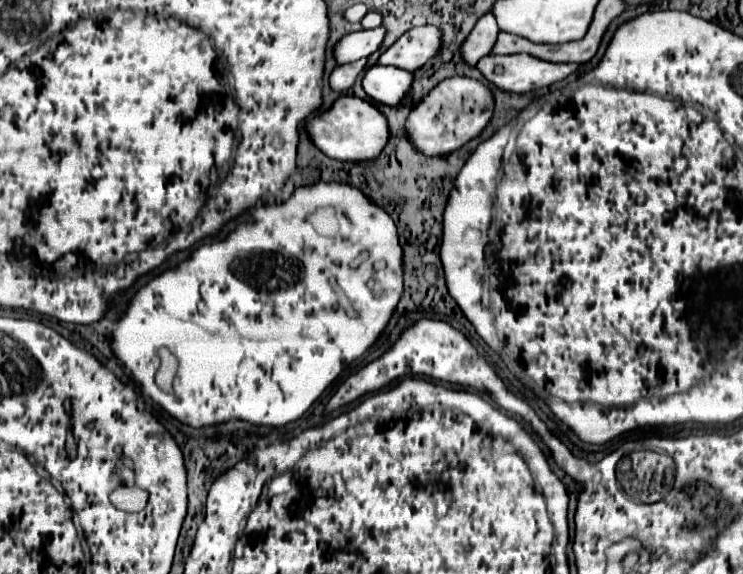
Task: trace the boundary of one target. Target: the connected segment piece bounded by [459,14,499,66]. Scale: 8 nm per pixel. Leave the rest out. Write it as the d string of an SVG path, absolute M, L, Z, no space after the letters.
M485 14L477 20L475 28L469 32L469 36L465 38L465 42L461 44L461 58L465 60L465 64L475 66L477 60L481 56L489 54L489 48L493 48L493 40L497 38L499 28L497 22L493 20L491 14Z

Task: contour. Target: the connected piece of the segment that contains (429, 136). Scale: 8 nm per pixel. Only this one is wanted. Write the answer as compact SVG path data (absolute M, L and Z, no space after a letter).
M447 78L411 106L405 132L411 146L423 156L445 156L475 138L493 114L493 96L487 86L473 78Z

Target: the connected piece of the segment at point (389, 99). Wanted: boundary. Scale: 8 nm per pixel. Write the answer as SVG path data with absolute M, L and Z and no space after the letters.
M371 66L363 74L363 90L381 104L397 104L411 88L413 76L397 66Z

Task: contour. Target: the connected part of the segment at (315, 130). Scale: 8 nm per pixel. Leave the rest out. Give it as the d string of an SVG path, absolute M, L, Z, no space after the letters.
M339 96L329 110L309 118L305 122L305 130L309 138L313 140L313 144L323 154L335 160L345 160L345 162L377 158L377 154L381 152L389 136L385 116L377 110L375 104L361 100L357 96Z

